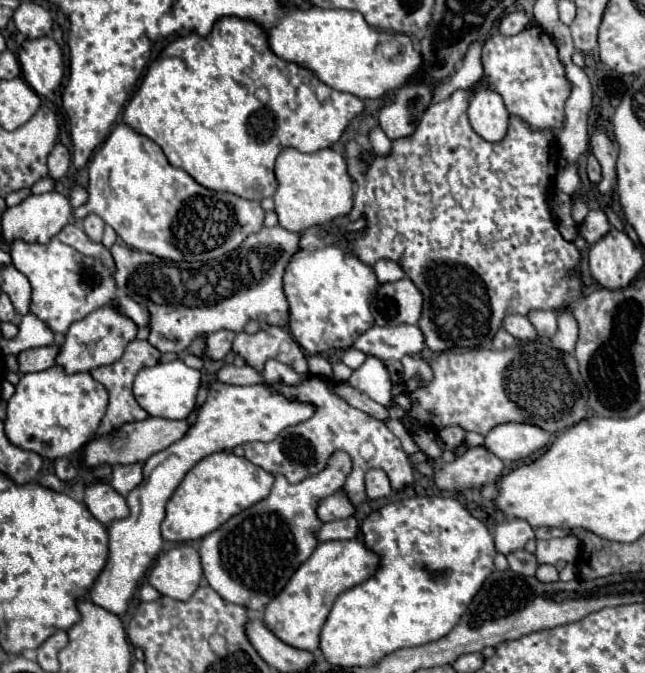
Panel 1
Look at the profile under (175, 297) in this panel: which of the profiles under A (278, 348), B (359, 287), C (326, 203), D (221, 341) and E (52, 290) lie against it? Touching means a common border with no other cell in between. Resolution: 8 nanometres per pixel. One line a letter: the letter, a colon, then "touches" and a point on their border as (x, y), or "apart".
A: touches (262, 329)
B: touches (283, 282)
C: touches (286, 228)
D: touches (221, 330)
E: touches (113, 270)

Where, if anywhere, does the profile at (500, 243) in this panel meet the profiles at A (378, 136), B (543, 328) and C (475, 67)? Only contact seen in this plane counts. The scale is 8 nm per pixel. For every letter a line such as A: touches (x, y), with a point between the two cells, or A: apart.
A: touches (382, 154)
B: touches (543, 309)
C: touches (451, 94)

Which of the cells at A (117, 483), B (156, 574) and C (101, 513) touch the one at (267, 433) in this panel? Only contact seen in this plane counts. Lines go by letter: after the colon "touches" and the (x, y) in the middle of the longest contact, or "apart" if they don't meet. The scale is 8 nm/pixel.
A: touches (139, 482)
B: touches (152, 565)
C: touches (125, 516)

